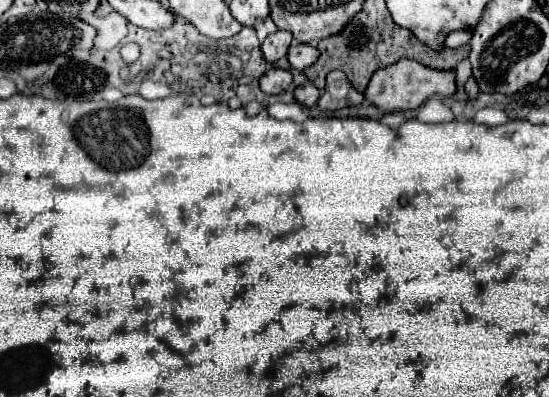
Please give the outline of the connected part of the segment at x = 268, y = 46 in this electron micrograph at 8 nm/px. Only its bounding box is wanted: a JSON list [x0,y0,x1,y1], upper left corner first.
[261,31,293,63]

